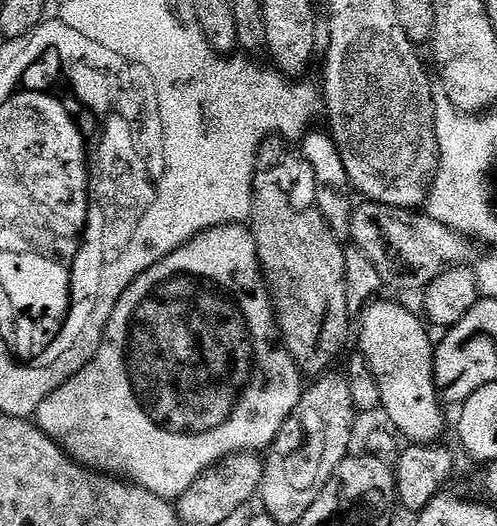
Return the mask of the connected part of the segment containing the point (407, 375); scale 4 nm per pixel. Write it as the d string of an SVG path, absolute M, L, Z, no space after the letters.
M375 301L370 304L369 307L366 308L365 311L362 312L360 316L360 322L362 322L362 332L358 335L358 343L360 346L360 354L365 357L368 361L368 365L372 369L372 373L376 377L376 381L380 385L380 397L382 398L382 406L381 410L383 412L386 411L386 415L390 418L389 426L393 428L395 432L399 436L405 437L407 435L409 442L414 445L434 445L439 442L438 439L442 435L442 430L446 427L446 415L442 410L444 410L444 404L438 394L438 386L434 384L434 348L435 344L432 342L430 343L430 335L426 332L427 324L423 322L421 318L420 320L417 319L416 316L413 315L412 312L409 311L406 307L401 307L398 303L382 303L383 301Z

